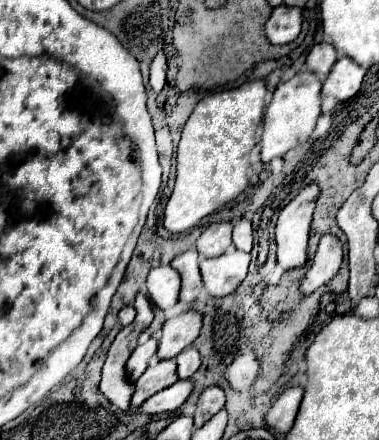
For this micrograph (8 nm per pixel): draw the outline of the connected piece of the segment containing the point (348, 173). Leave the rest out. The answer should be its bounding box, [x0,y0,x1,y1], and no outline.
[307,122,363,242]

